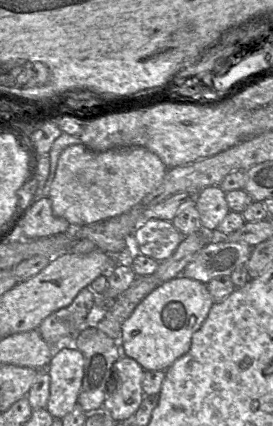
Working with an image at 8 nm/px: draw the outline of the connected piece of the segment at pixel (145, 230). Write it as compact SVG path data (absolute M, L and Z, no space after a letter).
M159 219L143 221L133 235L137 252L158 262L169 258L184 238L171 221Z

